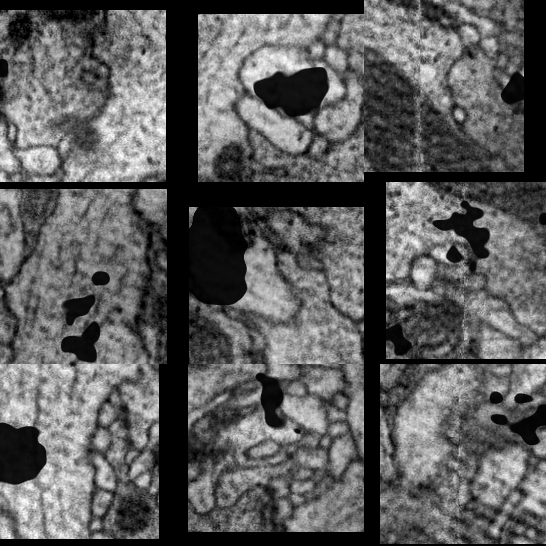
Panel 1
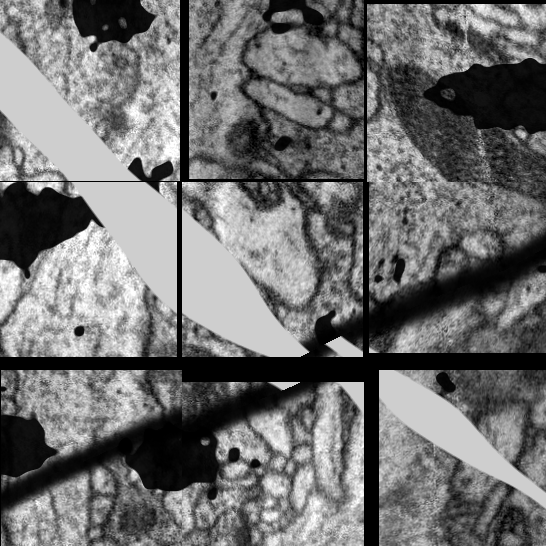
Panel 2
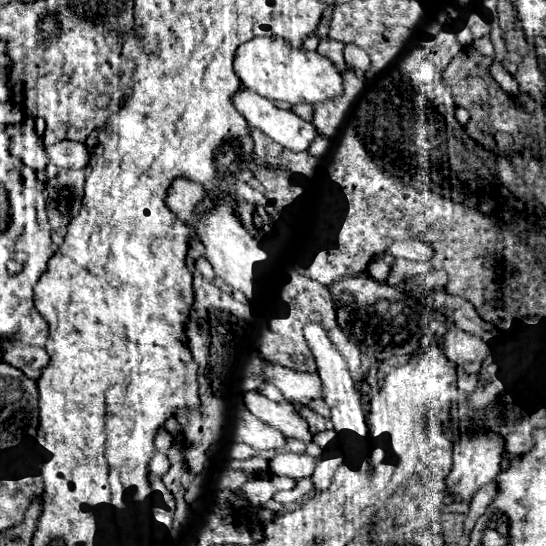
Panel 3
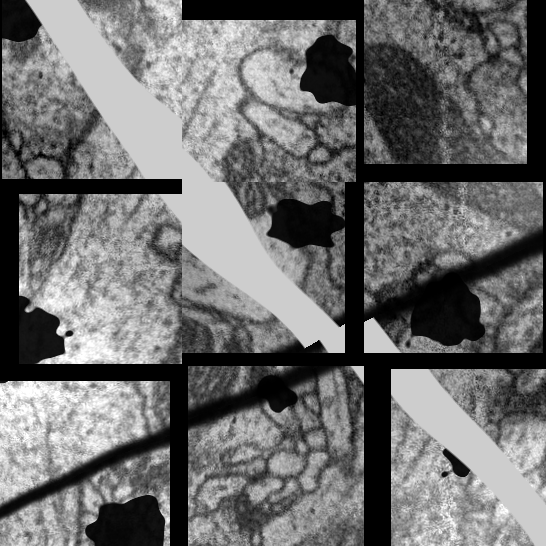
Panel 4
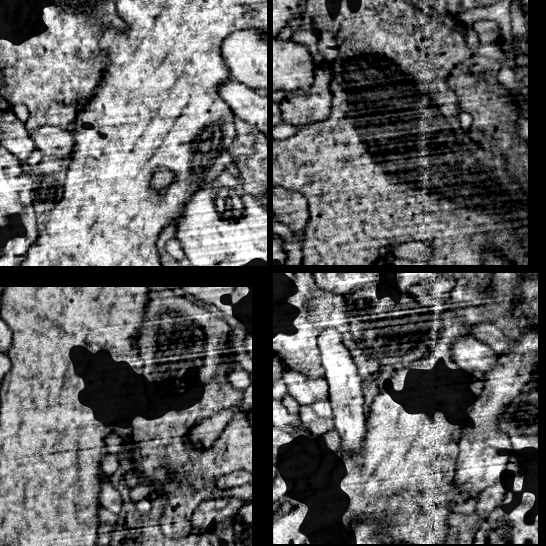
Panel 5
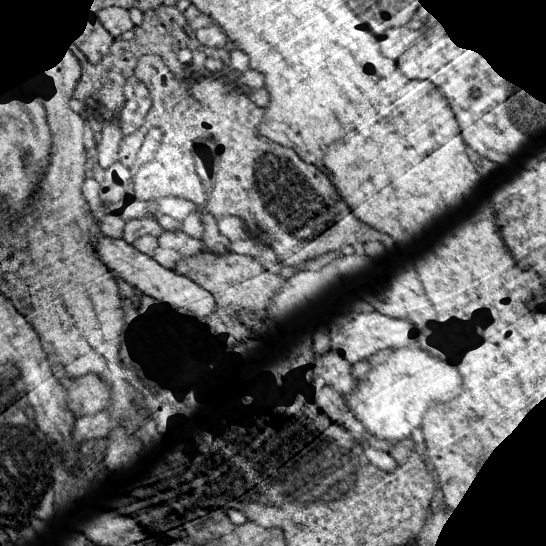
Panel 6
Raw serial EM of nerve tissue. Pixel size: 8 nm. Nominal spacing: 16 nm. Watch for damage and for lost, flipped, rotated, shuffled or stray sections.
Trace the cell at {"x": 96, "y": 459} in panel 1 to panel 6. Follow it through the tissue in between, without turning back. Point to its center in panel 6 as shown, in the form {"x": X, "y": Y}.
{"x": 212, "y": 37}

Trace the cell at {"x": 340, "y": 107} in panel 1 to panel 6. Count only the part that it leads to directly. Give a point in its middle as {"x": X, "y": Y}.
{"x": 334, "y": 375}

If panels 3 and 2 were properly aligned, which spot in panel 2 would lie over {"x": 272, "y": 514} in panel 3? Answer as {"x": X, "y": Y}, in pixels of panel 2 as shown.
{"x": 260, "y": 534}

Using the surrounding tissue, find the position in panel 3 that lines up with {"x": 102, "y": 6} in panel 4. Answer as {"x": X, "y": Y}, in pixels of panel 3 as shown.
{"x": 95, "y": 23}

